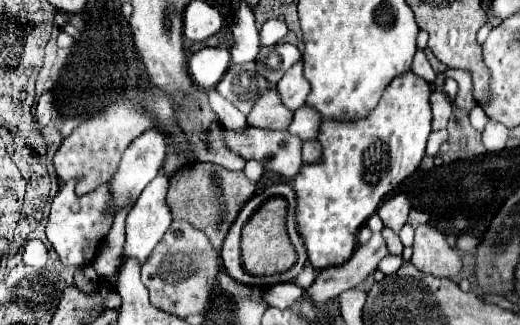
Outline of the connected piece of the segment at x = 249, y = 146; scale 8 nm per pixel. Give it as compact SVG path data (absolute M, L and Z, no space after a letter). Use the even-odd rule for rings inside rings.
M247 124L247 128L241 130L241 134L237 134L235 130L223 128L223 138L225 138L225 146L229 146L229 150L233 150L235 154L241 154L241 158L245 158L245 162L257 160L263 166L263 170L267 170L267 172L275 172L285 178L293 178L299 172L299 168L303 166L301 140L297 136L291 136L289 132L263 130L263 128L253 128Z

